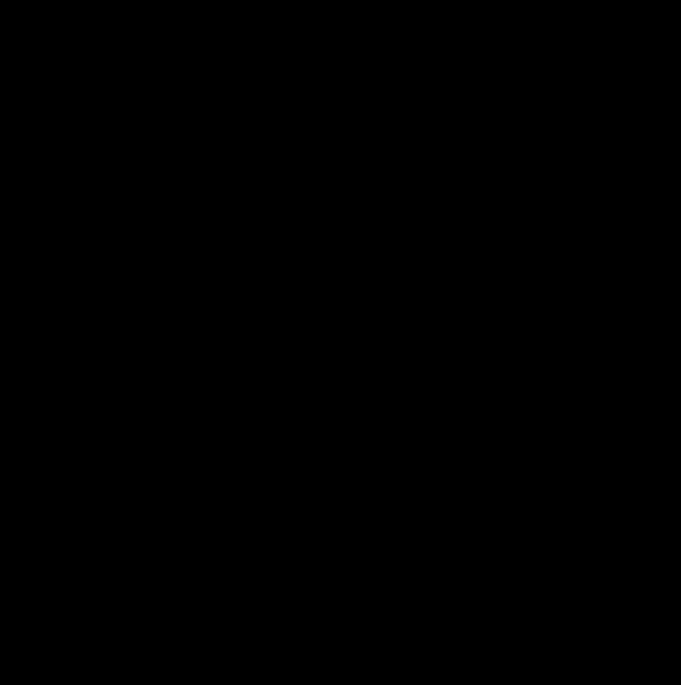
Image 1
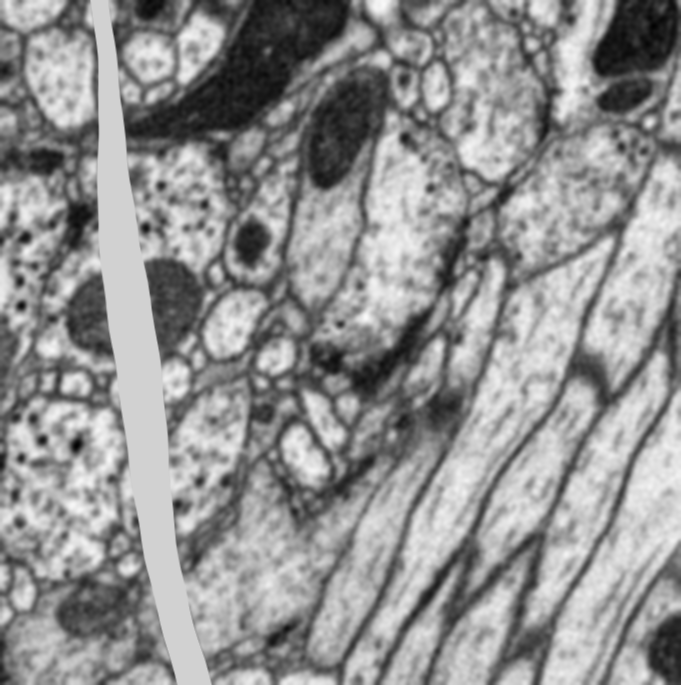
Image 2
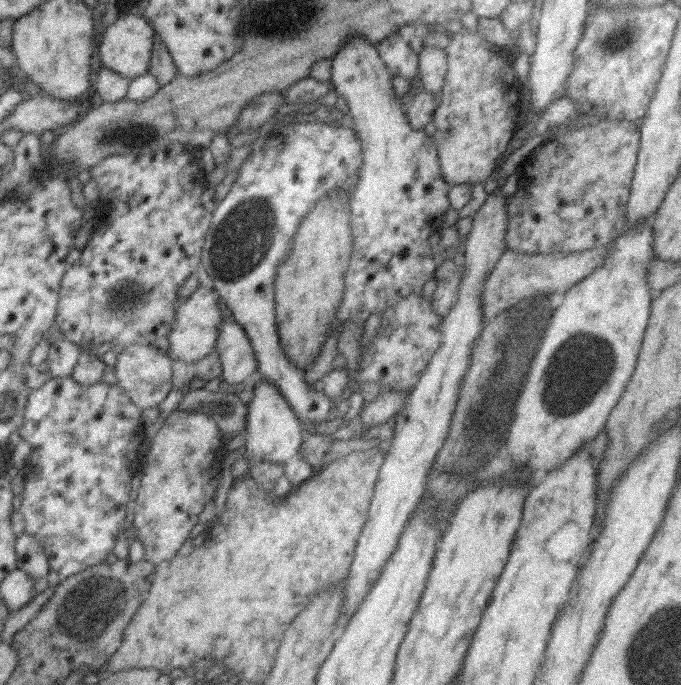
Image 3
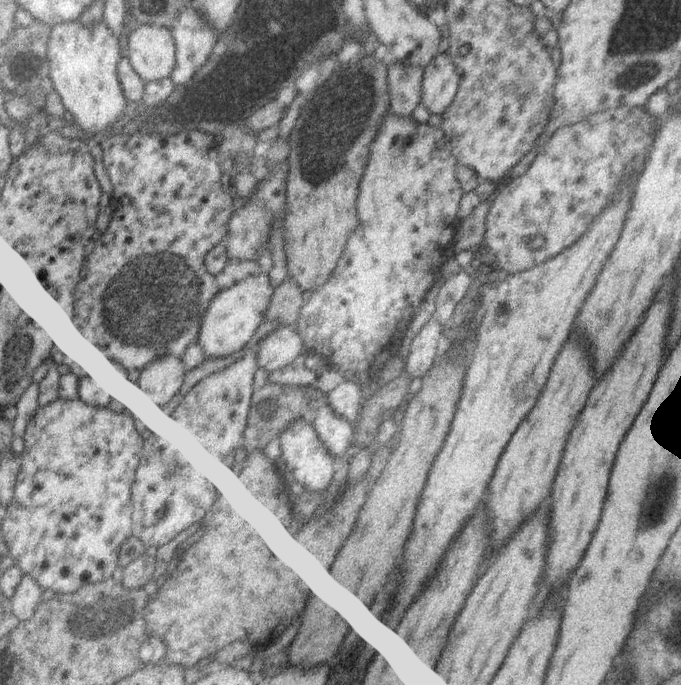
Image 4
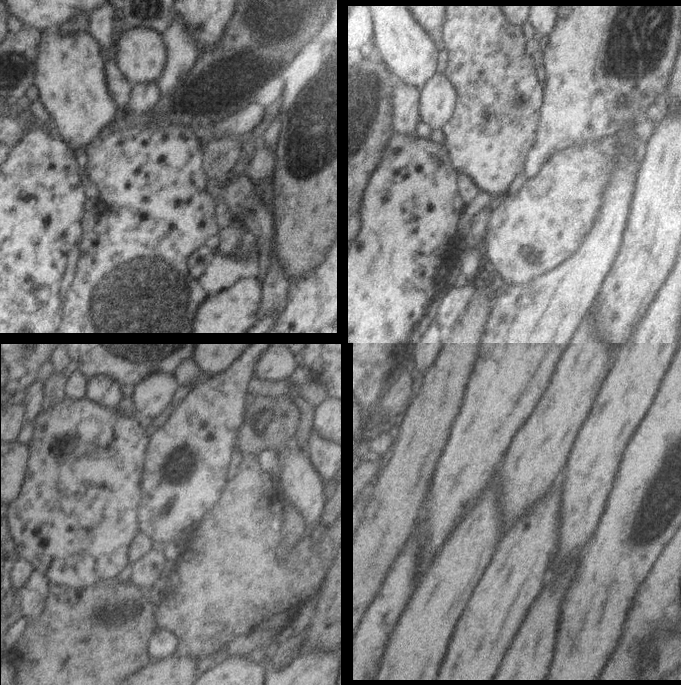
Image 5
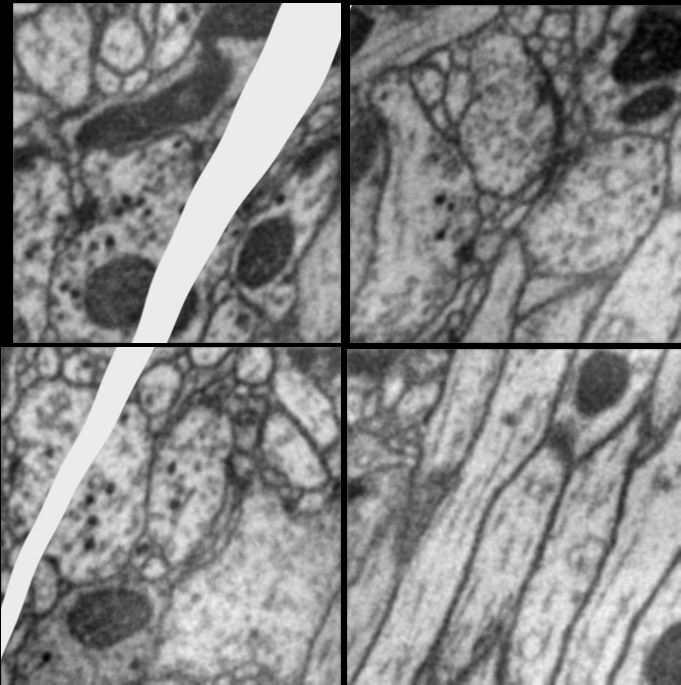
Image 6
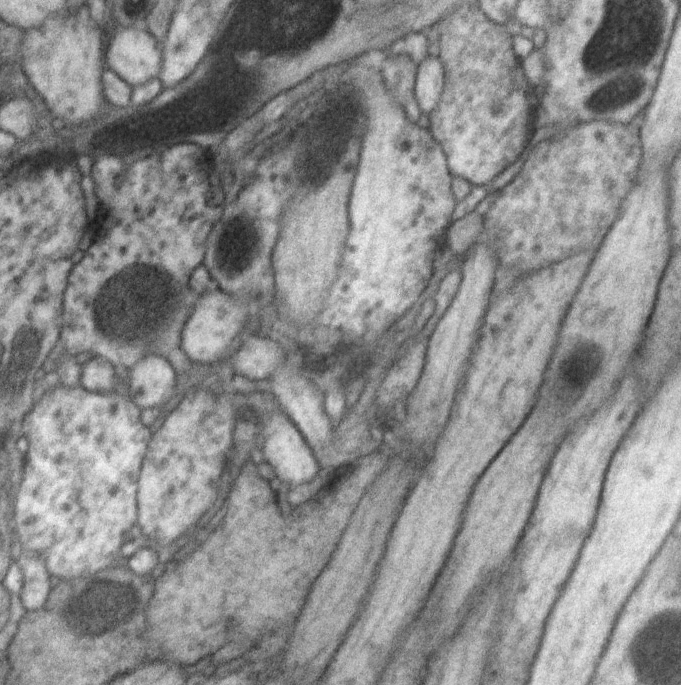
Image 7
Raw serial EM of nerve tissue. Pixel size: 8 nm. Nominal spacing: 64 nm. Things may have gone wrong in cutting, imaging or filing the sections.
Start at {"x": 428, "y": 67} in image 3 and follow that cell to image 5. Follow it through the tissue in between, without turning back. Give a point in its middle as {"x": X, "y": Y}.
{"x": 438, "y": 96}

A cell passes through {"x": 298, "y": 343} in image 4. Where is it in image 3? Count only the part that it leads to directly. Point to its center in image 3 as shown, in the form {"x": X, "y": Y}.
{"x": 233, "y": 348}

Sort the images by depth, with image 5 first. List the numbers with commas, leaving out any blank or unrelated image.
5, 4, 2, 7, 6, 3

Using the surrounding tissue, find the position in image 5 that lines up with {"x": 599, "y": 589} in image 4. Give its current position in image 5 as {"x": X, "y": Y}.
{"x": 592, "y": 601}

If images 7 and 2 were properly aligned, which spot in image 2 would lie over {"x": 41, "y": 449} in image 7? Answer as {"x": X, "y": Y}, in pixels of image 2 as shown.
{"x": 17, "y": 453}

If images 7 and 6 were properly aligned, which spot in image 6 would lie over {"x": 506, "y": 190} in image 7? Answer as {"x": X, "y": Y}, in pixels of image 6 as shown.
{"x": 534, "y": 203}

